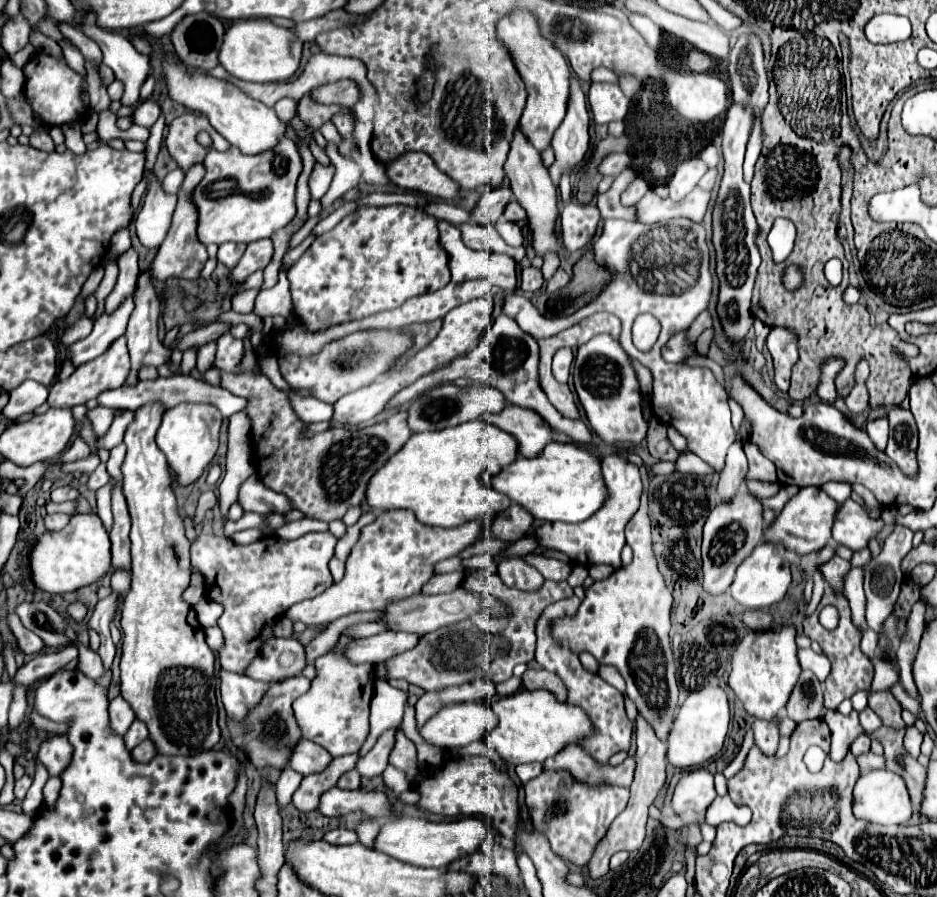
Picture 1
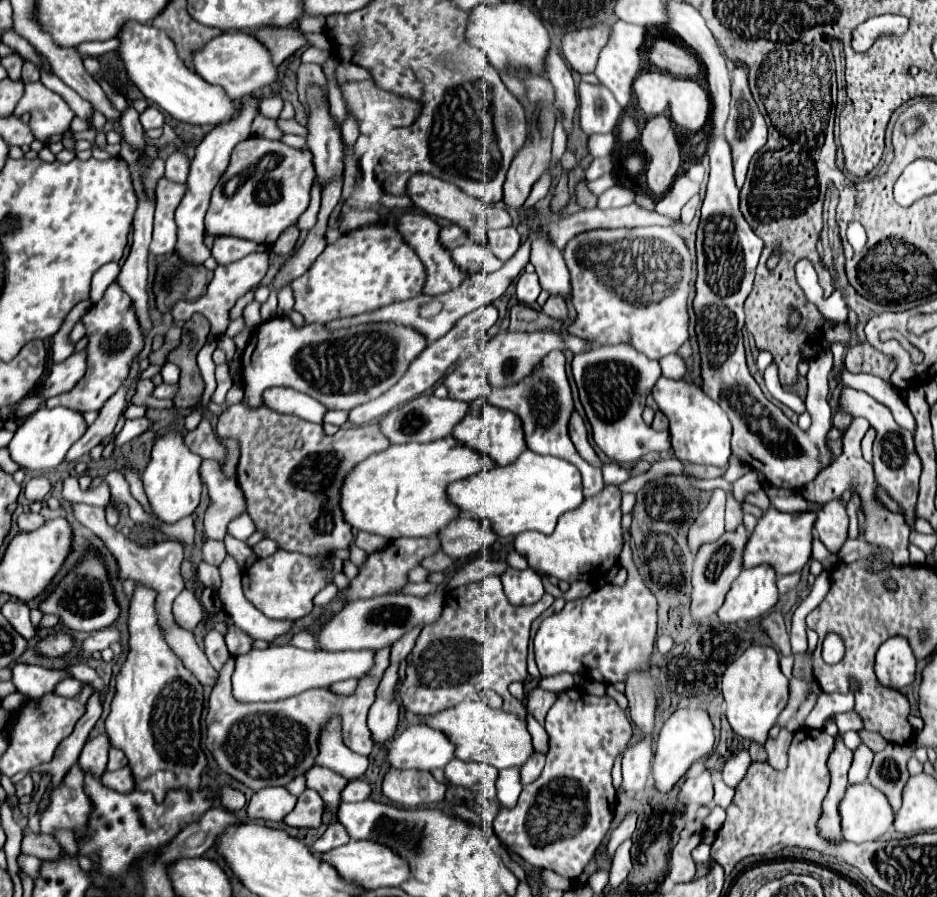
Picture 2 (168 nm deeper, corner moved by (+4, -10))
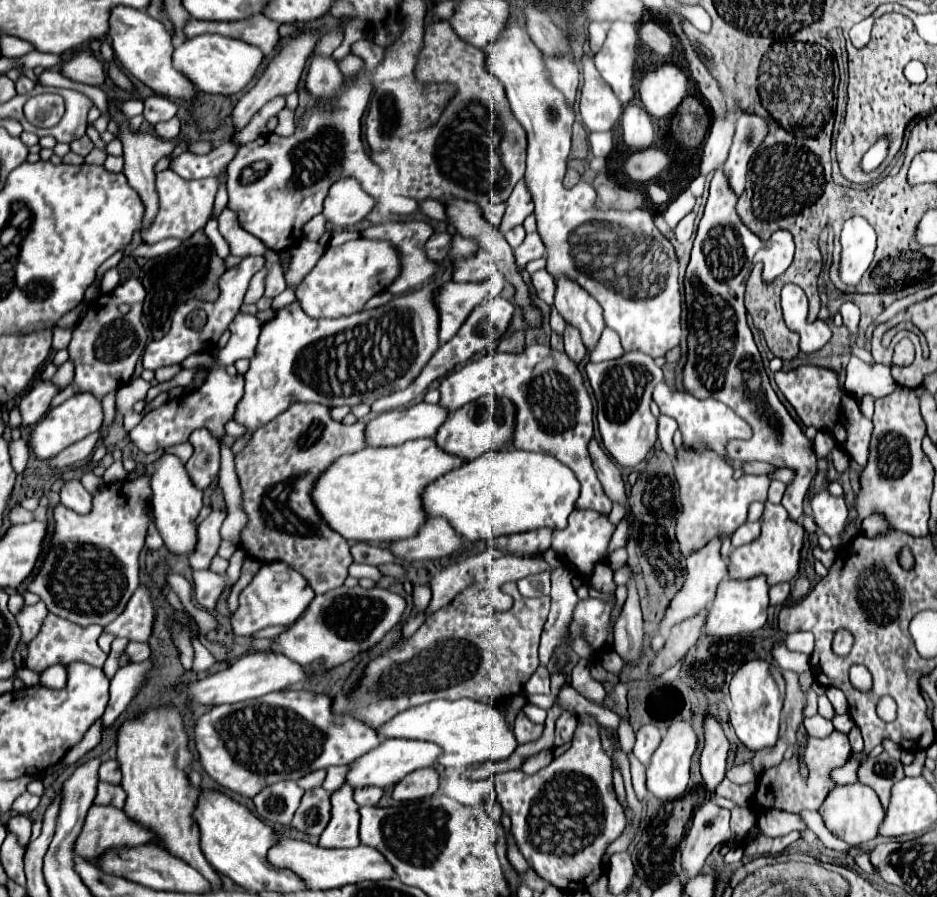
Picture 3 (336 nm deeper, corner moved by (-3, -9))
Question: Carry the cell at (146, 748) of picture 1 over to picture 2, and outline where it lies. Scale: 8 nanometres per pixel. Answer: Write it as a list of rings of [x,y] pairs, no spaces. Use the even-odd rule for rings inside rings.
[[[122,767],[120,771],[106,771],[104,773],[104,779],[102,779],[104,785],[120,791],[120,793],[130,793],[134,789],[134,779],[132,779],[132,771],[130,767]]]

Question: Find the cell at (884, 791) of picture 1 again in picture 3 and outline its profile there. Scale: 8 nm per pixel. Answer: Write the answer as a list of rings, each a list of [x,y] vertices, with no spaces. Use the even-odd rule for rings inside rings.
[[[855,782],[855,784],[831,788],[823,806],[819,808],[819,814],[821,814],[827,830],[833,832],[839,840],[847,842],[849,846],[861,846],[877,836],[877,830],[879,830],[879,824],[883,822],[885,810],[877,798],[877,794],[869,786]]]

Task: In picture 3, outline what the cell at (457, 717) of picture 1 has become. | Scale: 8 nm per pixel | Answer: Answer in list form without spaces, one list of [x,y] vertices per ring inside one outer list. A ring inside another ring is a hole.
[[[399,738],[383,740],[375,750],[363,754],[363,756],[357,758],[353,764],[349,764],[349,772],[347,772],[345,784],[349,784],[353,790],[357,790],[357,788],[367,788],[367,786],[385,788],[385,786],[389,786],[389,784],[397,784],[399,780],[403,780],[403,778],[405,778],[407,774],[411,774],[413,770],[427,768],[427,766],[435,766],[439,754],[441,754],[441,748],[435,746],[435,744],[431,744],[431,742],[399,740]]]

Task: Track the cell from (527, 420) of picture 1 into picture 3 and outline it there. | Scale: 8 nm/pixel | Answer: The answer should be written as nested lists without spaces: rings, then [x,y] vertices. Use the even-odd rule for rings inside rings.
[[[483,396],[463,408],[451,412],[451,418],[439,426],[435,434],[435,444],[461,460],[473,460],[489,450],[509,450],[511,434],[515,426],[515,406],[507,398],[499,396]]]

